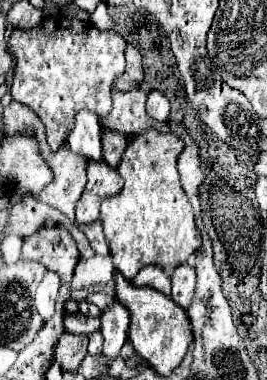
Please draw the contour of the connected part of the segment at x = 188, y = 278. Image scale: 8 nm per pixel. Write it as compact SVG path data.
M187 262L179 264L171 274L171 282L173 282L171 298L181 308L189 308L191 298L193 298L193 290L195 290L195 270Z

